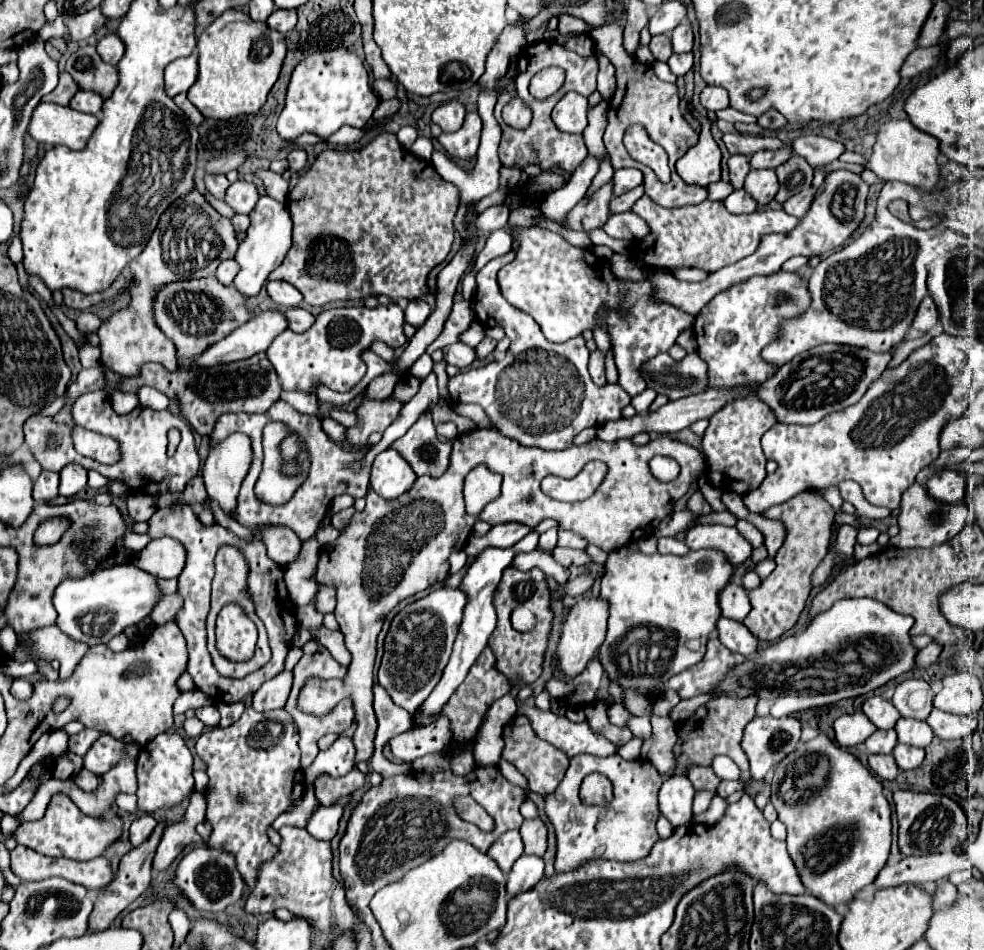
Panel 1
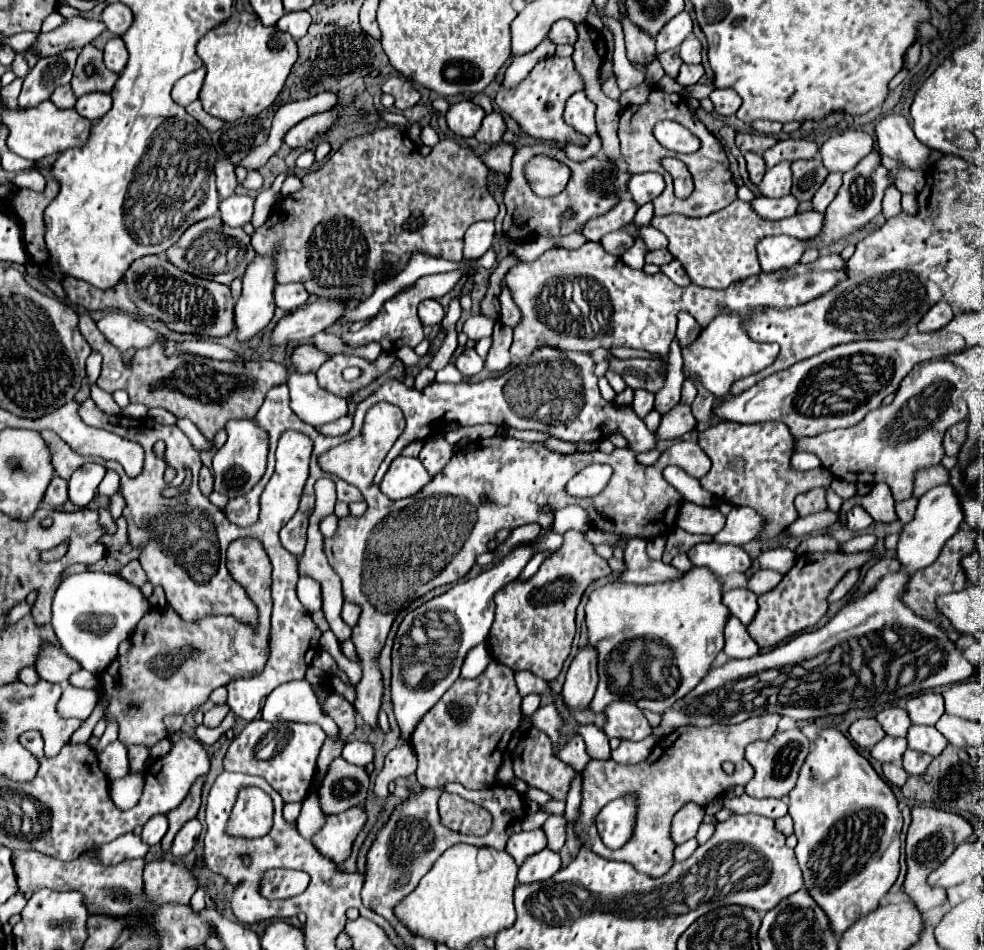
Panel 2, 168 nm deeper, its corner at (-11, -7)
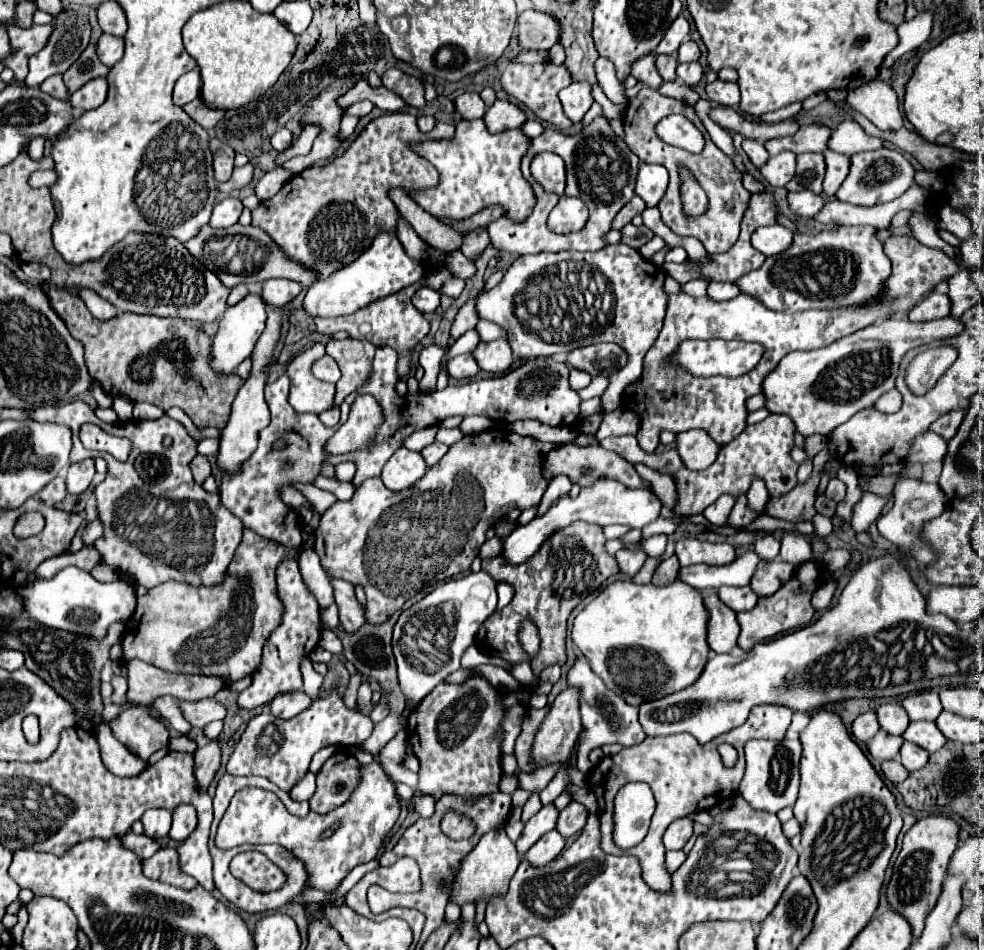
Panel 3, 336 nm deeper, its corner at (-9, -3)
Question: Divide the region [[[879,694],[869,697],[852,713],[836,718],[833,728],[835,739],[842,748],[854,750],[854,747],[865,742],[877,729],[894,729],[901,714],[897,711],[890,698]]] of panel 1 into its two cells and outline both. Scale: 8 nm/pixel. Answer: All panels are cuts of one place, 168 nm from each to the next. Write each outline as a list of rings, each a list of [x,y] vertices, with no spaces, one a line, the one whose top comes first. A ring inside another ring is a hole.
[[[883,694],[870,696],[860,706],[860,710],[869,718],[870,723],[874,724],[874,727],[880,730],[894,729],[901,714],[891,703],[890,698],[886,697],[885,700],[884,696]]]
[[[860,709],[836,718],[833,728],[836,743],[850,750],[854,750],[854,747],[865,742],[878,729],[870,723],[869,718]]]

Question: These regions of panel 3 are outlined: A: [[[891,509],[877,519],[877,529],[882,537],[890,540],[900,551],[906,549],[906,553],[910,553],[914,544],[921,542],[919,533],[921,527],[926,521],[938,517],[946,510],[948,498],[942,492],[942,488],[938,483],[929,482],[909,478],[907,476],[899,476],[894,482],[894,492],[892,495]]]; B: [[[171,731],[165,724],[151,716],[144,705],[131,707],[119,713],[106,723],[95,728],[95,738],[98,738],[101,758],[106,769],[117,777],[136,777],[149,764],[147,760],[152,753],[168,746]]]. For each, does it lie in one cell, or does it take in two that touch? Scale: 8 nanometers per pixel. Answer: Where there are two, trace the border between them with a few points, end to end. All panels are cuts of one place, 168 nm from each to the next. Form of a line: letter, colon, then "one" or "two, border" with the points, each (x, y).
A: one
B: two, border (106, 723), (111, 732), (121, 742), (146, 760)

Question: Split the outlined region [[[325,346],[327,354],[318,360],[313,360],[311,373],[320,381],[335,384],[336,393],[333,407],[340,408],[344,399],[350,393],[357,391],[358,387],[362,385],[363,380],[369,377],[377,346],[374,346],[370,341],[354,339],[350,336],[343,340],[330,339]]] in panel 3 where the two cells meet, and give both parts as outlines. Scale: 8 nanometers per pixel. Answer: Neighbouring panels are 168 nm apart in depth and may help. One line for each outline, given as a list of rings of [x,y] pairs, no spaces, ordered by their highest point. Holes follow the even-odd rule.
[[[350,336],[343,340],[330,339],[325,346],[326,353],[340,366],[341,379],[335,384],[333,405],[340,408],[344,399],[357,391],[363,380],[369,377],[377,346]]]
[[[325,354],[318,360],[313,360],[311,373],[316,379],[326,381],[326,383],[336,384],[341,379],[341,371],[338,362],[330,355]]]

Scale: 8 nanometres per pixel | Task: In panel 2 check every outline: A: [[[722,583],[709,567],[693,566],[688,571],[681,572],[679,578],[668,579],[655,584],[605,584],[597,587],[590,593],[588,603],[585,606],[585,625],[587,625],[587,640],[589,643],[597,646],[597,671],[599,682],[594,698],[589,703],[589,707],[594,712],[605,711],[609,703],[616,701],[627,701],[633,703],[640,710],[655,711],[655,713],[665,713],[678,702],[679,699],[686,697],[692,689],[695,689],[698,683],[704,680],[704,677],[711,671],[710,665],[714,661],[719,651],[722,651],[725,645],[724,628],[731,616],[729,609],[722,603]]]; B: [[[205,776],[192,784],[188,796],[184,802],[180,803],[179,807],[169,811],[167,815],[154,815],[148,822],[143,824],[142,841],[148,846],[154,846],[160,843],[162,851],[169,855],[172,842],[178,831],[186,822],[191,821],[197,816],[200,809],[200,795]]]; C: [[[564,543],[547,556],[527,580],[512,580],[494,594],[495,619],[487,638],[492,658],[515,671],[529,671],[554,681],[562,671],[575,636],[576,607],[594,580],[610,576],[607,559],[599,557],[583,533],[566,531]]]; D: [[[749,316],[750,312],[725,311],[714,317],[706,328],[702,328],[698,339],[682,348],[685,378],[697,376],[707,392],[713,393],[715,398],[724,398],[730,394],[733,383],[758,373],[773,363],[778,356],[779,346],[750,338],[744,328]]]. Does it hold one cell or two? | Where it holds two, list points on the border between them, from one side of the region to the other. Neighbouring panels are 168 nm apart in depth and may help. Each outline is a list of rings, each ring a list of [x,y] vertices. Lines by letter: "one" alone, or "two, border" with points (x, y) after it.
A: one
B: two, border (167, 815), (168, 828), (160, 842)
C: one
D: one

